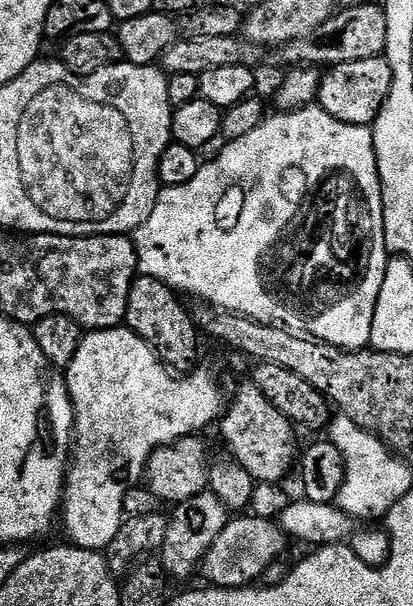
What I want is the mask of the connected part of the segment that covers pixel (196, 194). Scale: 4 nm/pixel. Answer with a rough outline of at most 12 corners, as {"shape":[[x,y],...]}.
{"shape":[[312,105],[224,142],[133,232],[139,275],[274,324],[319,201],[279,193],[347,167],[383,199],[375,132]]}

